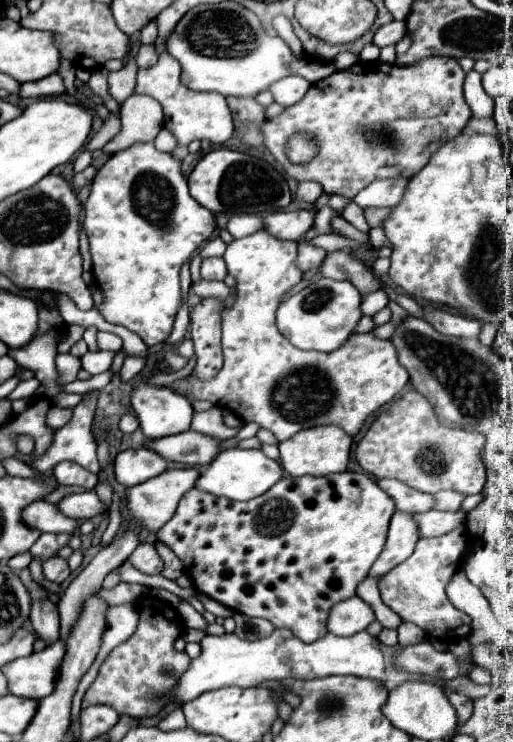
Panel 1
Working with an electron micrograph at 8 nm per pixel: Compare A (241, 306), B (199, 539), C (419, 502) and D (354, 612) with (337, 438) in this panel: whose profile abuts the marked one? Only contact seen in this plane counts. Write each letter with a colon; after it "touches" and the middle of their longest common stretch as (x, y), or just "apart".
A: touches (319, 425)
B: touches (314, 475)
C: apart
D: apart

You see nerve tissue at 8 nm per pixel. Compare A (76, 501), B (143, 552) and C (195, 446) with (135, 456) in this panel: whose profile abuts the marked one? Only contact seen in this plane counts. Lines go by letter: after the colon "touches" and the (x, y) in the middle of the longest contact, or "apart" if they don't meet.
A: apart
B: apart
C: touches (159, 454)

